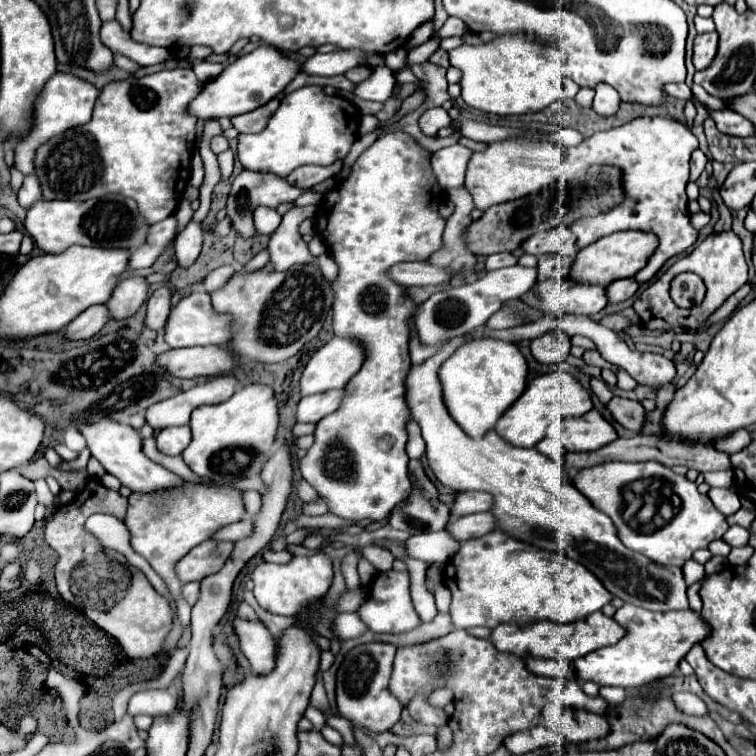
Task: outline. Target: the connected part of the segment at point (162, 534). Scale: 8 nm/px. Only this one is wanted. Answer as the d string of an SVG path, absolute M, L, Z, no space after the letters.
M184 483L182 487L156 491L156 495L138 495L132 493L128 497L128 513L126 513L126 527L130 531L130 545L132 549L142 555L152 569L166 581L170 591L178 603L178 617L184 627L190 625L191 607L180 597L182 583L174 573L174 565L198 543L210 539L214 531L222 525L240 521L244 515L244 503L240 491L226 487L226 485L208 485L208 483Z

